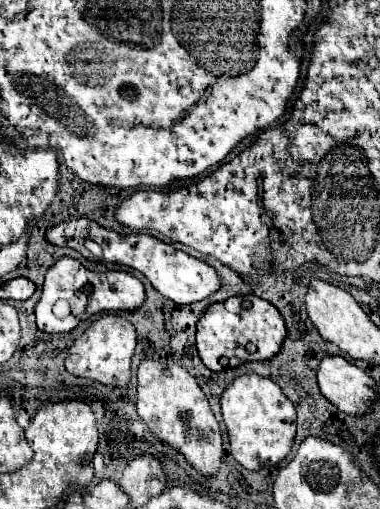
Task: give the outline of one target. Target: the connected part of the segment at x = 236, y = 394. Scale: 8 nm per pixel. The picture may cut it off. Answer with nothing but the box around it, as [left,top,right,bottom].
[222,373,296,471]

